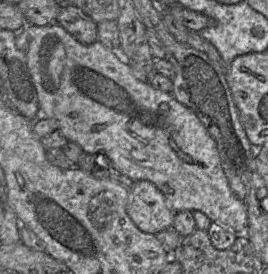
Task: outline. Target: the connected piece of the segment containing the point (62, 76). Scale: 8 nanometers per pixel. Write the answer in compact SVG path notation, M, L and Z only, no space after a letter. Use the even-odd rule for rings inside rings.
M57 22L45 26L27 24L23 29L17 32L16 45L26 57L38 94L40 115L46 118L55 119L59 124L62 134L68 141L78 144L85 153L105 154L111 161L113 167L132 181L147 180L153 183L165 196L168 208L174 213L184 210L191 212L199 210L204 213L211 222L219 223L229 228L237 235L245 232L248 225L247 208L244 201L240 200L229 186L221 166L215 140L209 135L207 129L195 113L178 102L172 93L157 90L153 88L149 82L138 79L119 52L108 49L99 40L89 45L81 44Z

